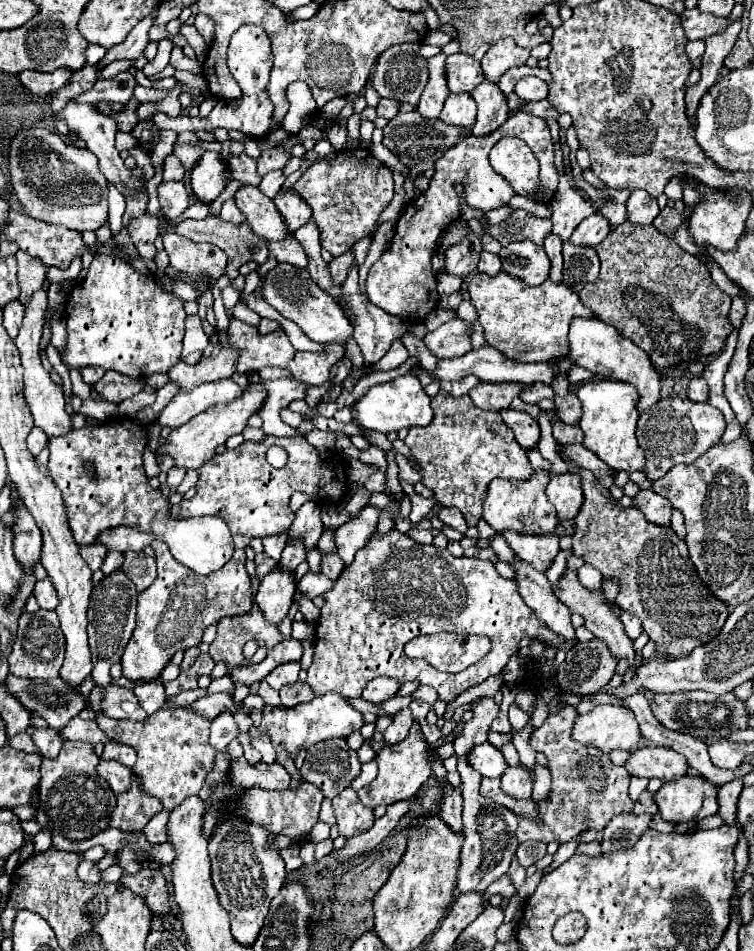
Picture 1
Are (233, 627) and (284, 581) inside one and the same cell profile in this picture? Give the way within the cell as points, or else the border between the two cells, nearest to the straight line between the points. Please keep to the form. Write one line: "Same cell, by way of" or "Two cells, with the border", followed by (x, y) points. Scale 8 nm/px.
Two cells, with the border (256, 608), (259, 609), (259, 612), (263, 614), (263, 616), (267, 619), (267, 622), (271, 622), (271, 624), (278, 625)

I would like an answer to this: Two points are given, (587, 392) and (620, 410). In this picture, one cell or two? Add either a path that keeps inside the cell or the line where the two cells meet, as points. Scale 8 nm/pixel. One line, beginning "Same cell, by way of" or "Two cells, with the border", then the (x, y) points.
Same cell, by way of (604, 398)

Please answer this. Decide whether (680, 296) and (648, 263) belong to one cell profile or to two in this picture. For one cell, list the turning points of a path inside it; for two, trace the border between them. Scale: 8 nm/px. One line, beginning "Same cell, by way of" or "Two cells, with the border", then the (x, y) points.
Same cell, by way of (663, 279)

